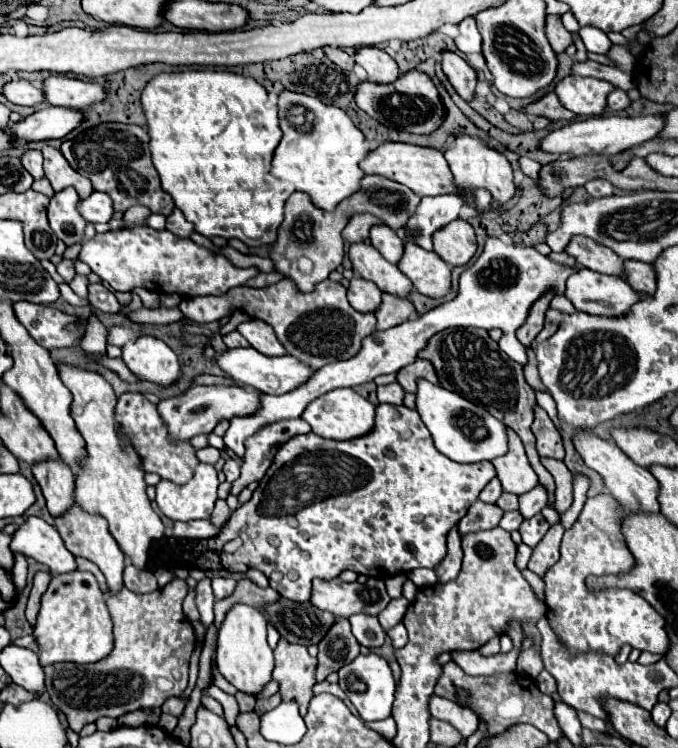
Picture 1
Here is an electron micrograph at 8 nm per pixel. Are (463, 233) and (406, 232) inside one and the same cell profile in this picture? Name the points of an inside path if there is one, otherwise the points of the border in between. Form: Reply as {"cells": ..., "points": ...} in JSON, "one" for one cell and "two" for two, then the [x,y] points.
{"cells":"two","points":[[433,251],[432,235],[434,235],[436,231],[439,231],[439,228],[444,228],[453,220],[457,221],[459,219]]}

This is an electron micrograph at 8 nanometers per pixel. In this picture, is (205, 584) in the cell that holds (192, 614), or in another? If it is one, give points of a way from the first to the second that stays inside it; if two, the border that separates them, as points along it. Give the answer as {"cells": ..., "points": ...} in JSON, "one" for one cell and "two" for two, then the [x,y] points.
{"cells":"two","points":[[194,590],[195,604],[197,610],[199,611],[200,619]]}

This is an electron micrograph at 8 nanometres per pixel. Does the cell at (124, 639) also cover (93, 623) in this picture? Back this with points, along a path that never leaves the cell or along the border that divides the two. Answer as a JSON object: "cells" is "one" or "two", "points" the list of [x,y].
{"cells":"two","points":[[44,667],[59,662],[95,663],[109,656],[114,648],[114,636],[112,633],[113,623],[106,605],[106,597]]}

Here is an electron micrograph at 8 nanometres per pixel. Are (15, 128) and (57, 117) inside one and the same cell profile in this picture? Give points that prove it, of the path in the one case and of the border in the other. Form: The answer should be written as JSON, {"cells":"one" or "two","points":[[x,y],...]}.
{"cells":"one","points":[[30,135]]}

